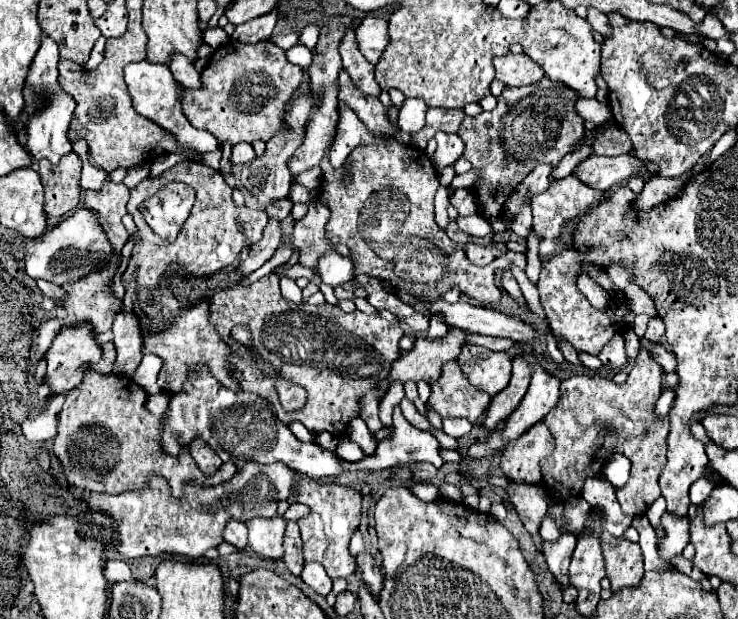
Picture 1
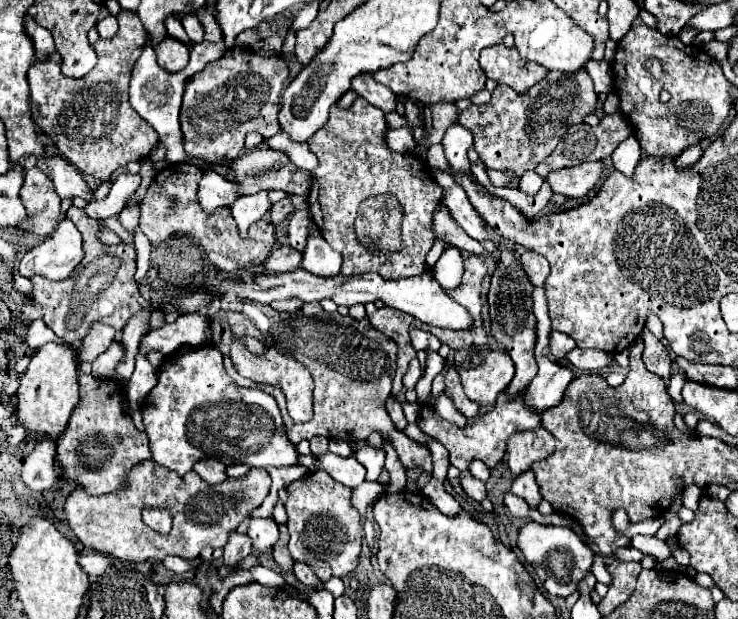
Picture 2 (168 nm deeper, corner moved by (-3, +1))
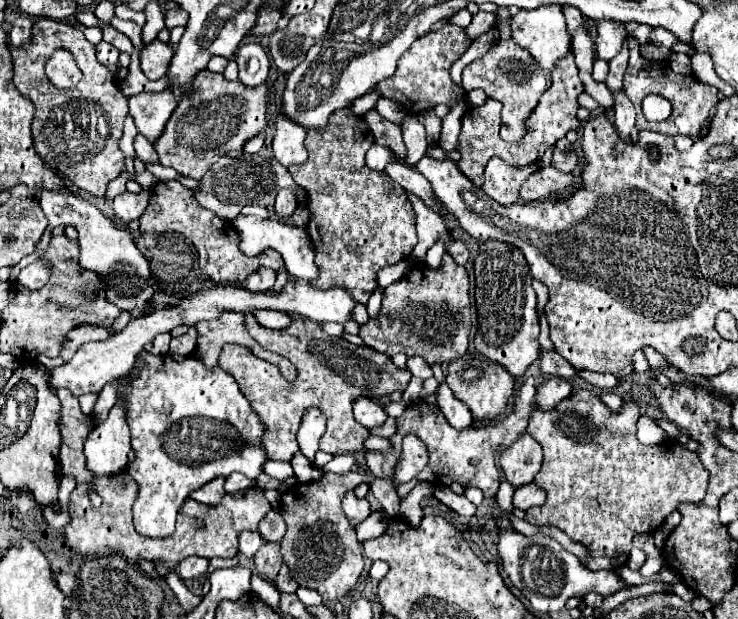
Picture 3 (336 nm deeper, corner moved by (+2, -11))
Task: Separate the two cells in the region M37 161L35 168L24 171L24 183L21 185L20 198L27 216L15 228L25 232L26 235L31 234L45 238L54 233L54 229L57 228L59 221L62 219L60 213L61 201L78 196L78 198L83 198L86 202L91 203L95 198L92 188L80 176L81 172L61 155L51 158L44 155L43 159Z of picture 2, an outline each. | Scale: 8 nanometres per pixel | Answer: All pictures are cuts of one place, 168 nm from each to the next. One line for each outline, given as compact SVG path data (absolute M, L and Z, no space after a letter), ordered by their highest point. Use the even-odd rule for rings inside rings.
M56 155L49 158L43 156L43 159L38 159L36 167L42 171L45 176L48 176L49 181L53 182L53 188L59 196L60 201L68 198L73 199L83 198L86 202L93 202L94 191L86 183L86 180L80 176L80 171L68 163L61 155Z
M37 167L24 171L20 198L26 209L26 219L15 226L18 230L45 238L54 233L59 221L61 201L53 188L53 182Z

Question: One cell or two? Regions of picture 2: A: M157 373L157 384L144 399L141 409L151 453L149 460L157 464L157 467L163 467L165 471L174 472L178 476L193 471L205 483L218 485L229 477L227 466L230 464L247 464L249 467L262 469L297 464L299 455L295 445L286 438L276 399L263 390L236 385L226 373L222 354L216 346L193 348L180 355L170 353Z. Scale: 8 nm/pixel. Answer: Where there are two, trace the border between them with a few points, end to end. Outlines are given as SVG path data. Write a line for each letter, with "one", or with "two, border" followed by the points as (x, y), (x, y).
A: two, border (227, 465), (216, 457), (207, 457), (202, 458), (192, 468), (193, 470)

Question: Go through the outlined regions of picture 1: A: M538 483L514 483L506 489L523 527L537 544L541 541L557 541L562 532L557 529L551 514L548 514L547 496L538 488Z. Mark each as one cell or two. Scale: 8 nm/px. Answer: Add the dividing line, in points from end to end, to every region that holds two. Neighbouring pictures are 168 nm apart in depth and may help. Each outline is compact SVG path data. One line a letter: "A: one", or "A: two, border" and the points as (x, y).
A: two, border (547, 513), (538, 531), (542, 540)

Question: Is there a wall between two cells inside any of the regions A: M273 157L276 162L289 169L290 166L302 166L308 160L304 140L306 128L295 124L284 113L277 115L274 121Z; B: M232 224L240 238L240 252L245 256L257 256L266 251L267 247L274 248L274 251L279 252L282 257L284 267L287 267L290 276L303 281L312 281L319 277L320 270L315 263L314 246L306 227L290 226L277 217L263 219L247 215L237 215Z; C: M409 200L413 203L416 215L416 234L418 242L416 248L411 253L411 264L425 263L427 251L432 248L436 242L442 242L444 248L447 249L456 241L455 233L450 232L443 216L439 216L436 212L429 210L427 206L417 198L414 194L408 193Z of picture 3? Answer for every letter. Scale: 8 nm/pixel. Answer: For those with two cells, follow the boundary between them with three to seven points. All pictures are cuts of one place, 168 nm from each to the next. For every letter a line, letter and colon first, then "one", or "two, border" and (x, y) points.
A: one
B: one
C: one

